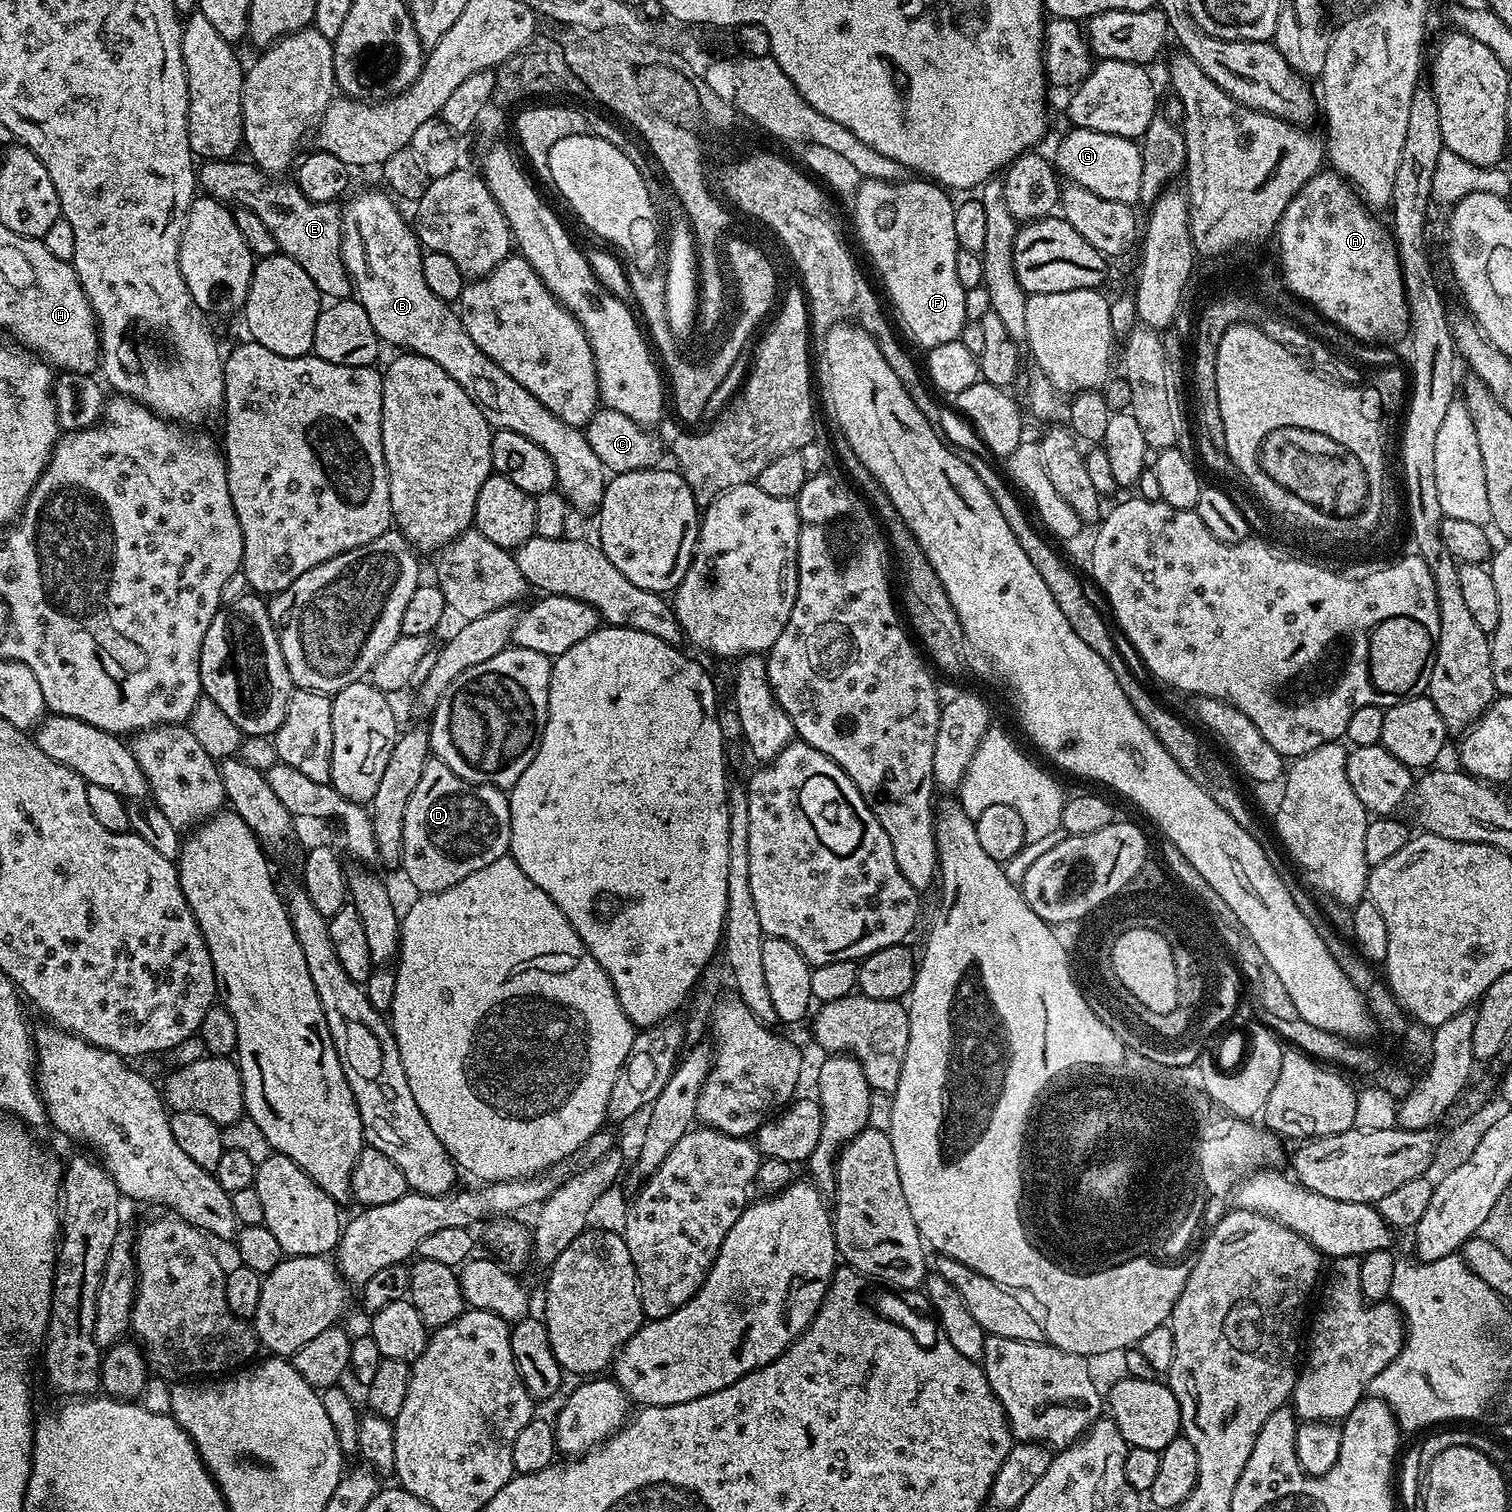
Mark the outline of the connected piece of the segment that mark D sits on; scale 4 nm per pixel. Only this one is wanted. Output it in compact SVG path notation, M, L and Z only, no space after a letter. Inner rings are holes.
M430 758L425 762L422 778L405 808L399 867L404 868L409 882L417 888L417 893L441 892L462 882L462 878L474 874L474 870L482 870L482 866L490 866L490 862L498 862L498 858L509 855L511 833L510 806L505 789L466 782L458 778L450 766Z

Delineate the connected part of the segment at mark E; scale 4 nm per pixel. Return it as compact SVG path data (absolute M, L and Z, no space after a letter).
M232 158L203 161L198 168L199 187L207 195L229 206L239 206L254 210L254 214L258 214L258 218L262 218L262 222L266 222L266 230L270 230L270 234L274 234L277 249L283 255L294 258L298 262L298 266L302 266L302 270L306 270L306 274L310 274L314 286L325 297L351 297L354 292L352 280L348 277L346 266L340 258L340 238L342 235L341 209L335 203L327 204L326 202L311 200L309 196L302 194L302 190L295 182L288 181L287 184L284 178L276 174L263 172L261 168L257 168L251 162L235 164L236 162Z

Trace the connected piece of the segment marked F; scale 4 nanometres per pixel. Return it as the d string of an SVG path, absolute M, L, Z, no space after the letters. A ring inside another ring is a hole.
M908 178L901 179L899 182L890 180L864 180L854 193L852 204L852 220L856 223L856 236L860 239L862 247L868 251L868 256L872 259L872 264L876 267L876 272L880 275L880 280L884 283L884 288L888 291L888 296L892 299L892 308L896 311L896 316L900 319L900 324L904 327L904 332L916 344L921 344L924 350L934 346L942 346L942 342L954 342L960 339L962 326L968 323L966 314L966 292L962 282L958 282L958 270L954 266L956 257L956 239L954 238L954 210L956 204L951 200L949 193L941 185L928 178Z

